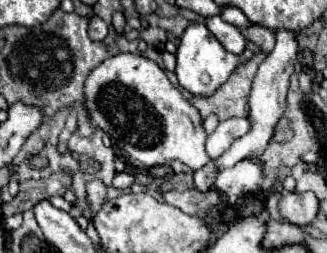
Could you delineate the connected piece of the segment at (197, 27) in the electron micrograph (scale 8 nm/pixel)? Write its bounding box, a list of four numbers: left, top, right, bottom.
[175,23,254,97]

